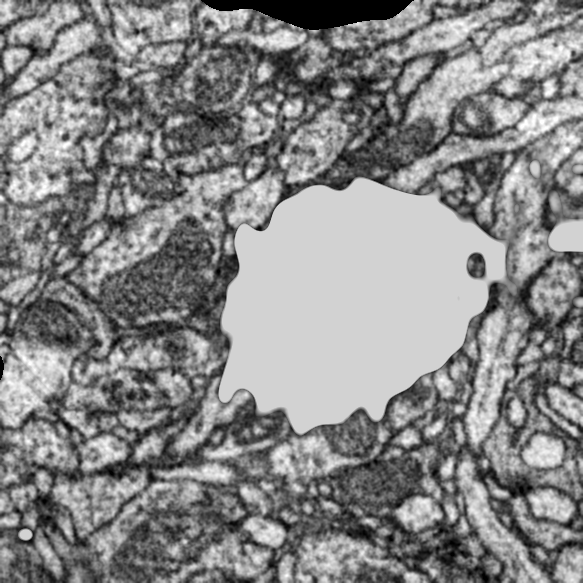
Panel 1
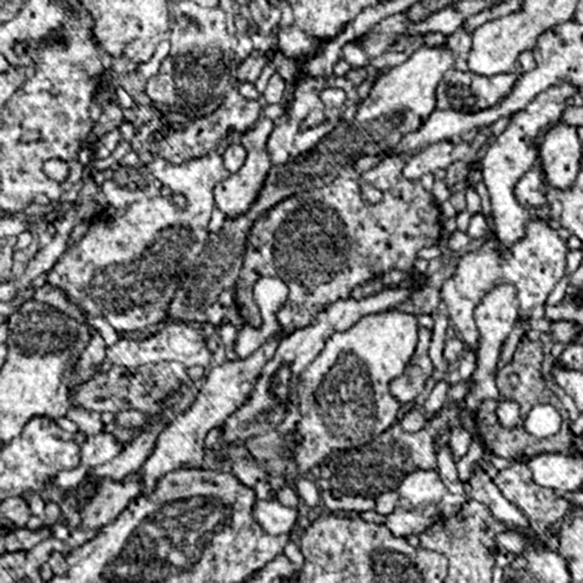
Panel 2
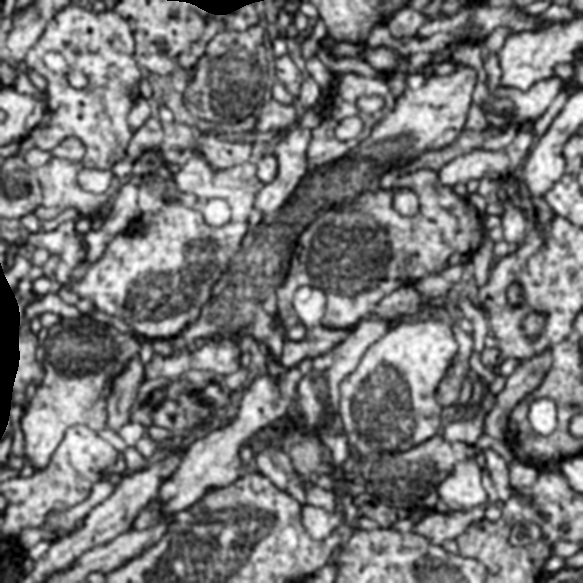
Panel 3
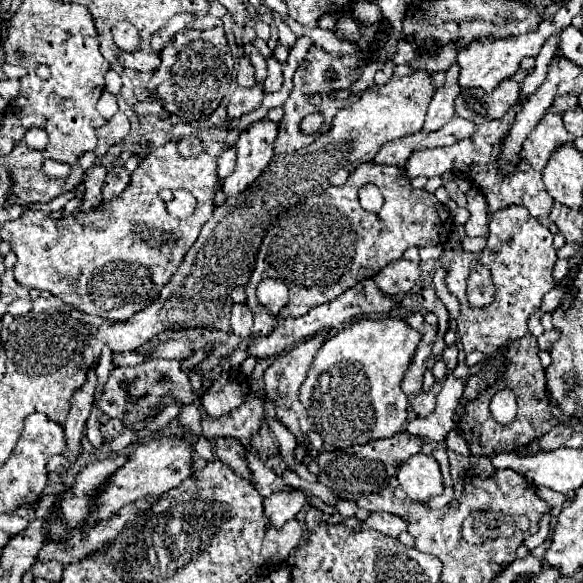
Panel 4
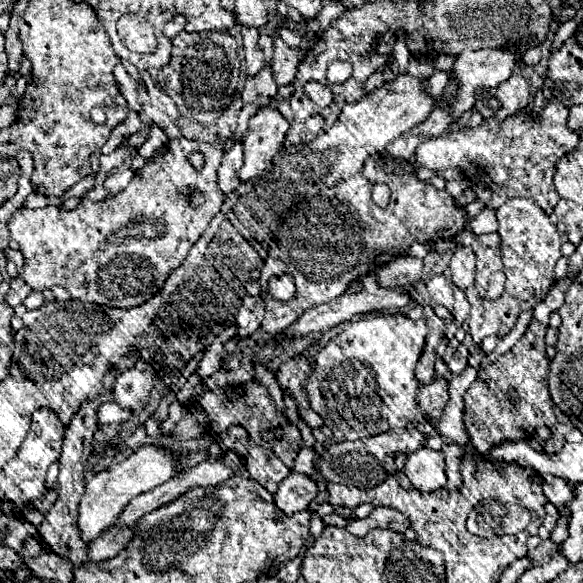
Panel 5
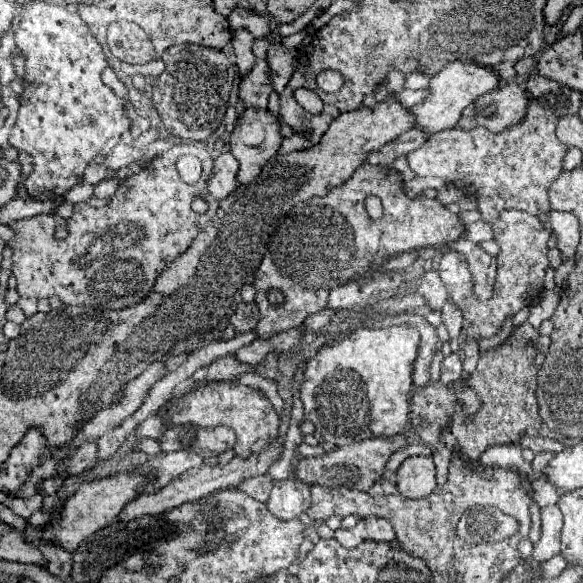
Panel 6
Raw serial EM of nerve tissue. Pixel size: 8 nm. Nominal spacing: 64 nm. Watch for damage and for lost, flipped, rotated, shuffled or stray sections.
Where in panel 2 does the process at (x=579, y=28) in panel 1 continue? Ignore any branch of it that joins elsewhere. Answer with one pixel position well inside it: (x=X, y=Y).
(x=496, y=46)

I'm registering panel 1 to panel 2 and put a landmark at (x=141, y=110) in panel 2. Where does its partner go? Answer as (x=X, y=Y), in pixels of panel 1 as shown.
(x=161, y=116)

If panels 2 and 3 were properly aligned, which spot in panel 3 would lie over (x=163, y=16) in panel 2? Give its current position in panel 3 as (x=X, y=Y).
(x=198, y=26)

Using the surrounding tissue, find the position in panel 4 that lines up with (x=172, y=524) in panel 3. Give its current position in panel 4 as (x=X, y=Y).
(x=132, y=514)

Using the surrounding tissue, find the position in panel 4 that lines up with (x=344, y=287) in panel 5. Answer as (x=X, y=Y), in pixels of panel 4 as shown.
(x=335, y=294)

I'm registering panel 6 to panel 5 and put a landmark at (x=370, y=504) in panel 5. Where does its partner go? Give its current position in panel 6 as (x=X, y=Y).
(x=361, y=511)

